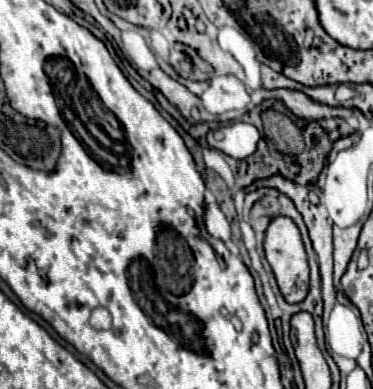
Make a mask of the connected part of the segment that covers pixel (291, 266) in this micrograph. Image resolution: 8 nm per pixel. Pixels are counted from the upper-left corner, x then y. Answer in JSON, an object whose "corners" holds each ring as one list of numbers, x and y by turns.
{"corners":[[276,217,270,223,270,227,266,231,266,239,264,239,264,251,266,251,268,263,274,271,282,297,288,303,302,303,304,295,308,295,308,261,306,261,306,251,304,251,302,239,300,239,300,231,292,223,292,219]]}

